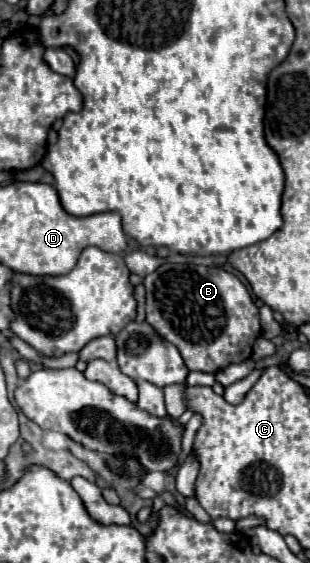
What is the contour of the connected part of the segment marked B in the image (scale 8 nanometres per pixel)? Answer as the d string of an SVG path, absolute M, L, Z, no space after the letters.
M165 262L153 274L147 274L143 280L147 290L147 322L155 332L177 346L189 370L217 372L233 362L243 362L251 358L255 340L261 336L259 310L253 304L253 298L245 284L231 272L221 268L207 268L187 262Z

